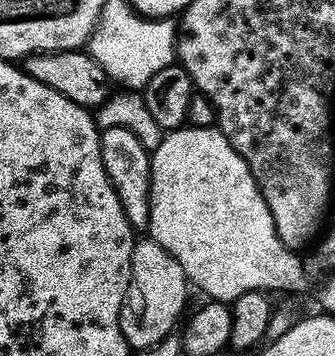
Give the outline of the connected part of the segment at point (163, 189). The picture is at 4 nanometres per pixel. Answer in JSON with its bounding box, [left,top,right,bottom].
[148,126,308,304]

